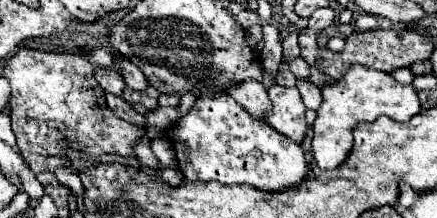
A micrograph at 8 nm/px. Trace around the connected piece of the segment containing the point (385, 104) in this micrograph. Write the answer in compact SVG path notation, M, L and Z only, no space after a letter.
M353 66L341 80L337 80L331 86L323 86L321 94L323 94L323 102L317 110L317 118L313 124L315 134L311 148L321 170L333 170L347 158L353 146L351 132L359 122L373 122L381 114L399 122L407 122L421 112L417 92L413 90L411 84L407 86L399 84L389 74L363 66Z

